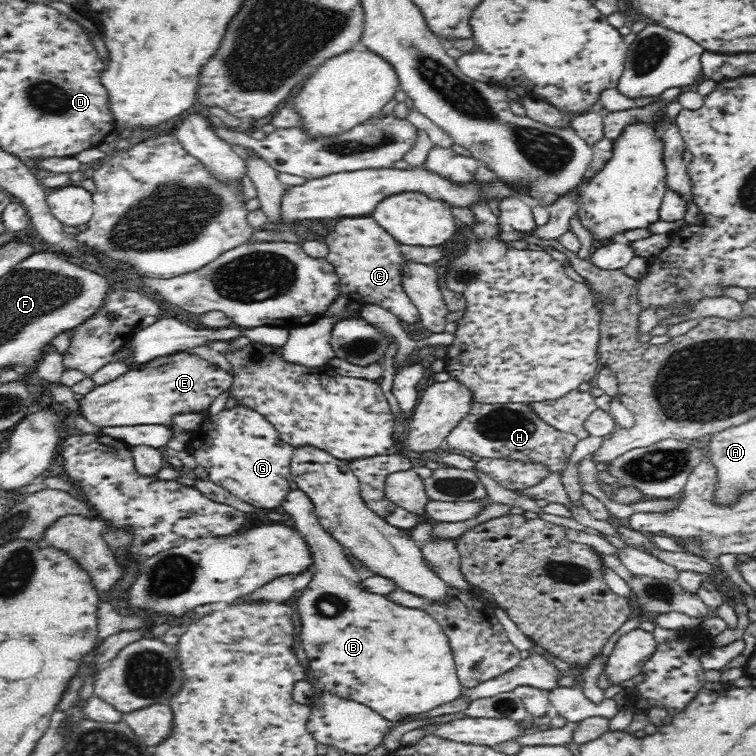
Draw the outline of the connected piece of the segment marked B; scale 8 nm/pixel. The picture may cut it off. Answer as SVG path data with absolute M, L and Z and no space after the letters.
M299 488L292 489L288 492L283 498L280 508L282 512L290 514L291 518L294 519L296 523L295 528L301 533L301 536L305 537L310 551L314 554L314 574L308 587L302 591L302 596L298 598L298 606L296 608L298 608L297 612L299 612L299 621L301 622L301 631L299 632L301 647L310 662L310 670L322 685L322 689L340 695L344 699L360 702L374 709L382 717L394 722L400 721L411 714L428 712L437 706L442 706L442 704L448 701L452 702L460 697L463 694L464 687L460 684L459 678L457 677L456 664L447 634L437 619L433 615L430 615L428 611L400 606L388 600L387 596L370 593L366 591L366 588L361 587L364 576L358 574L358 571L354 569L353 564L347 558L346 550L328 532L324 531L324 527L319 524L318 517L316 516L314 504L312 504L312 501Z

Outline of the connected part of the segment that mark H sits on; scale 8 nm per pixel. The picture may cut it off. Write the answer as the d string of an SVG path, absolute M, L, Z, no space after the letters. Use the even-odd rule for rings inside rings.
M528 402L522 404L472 403L466 416L449 432L444 440L445 447L456 452L469 455L474 459L506 459L511 461L534 461L548 466L550 473L562 474L574 446L577 436L556 430L552 425L542 420L530 408Z

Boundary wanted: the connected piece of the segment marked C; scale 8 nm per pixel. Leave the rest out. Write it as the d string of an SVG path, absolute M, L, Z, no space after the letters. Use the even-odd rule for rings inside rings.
M371 216L342 217L324 236L329 253L325 257L340 277L340 292L354 303L378 304L400 321L414 323L420 318L416 305L401 285L401 268L406 262L399 242Z

